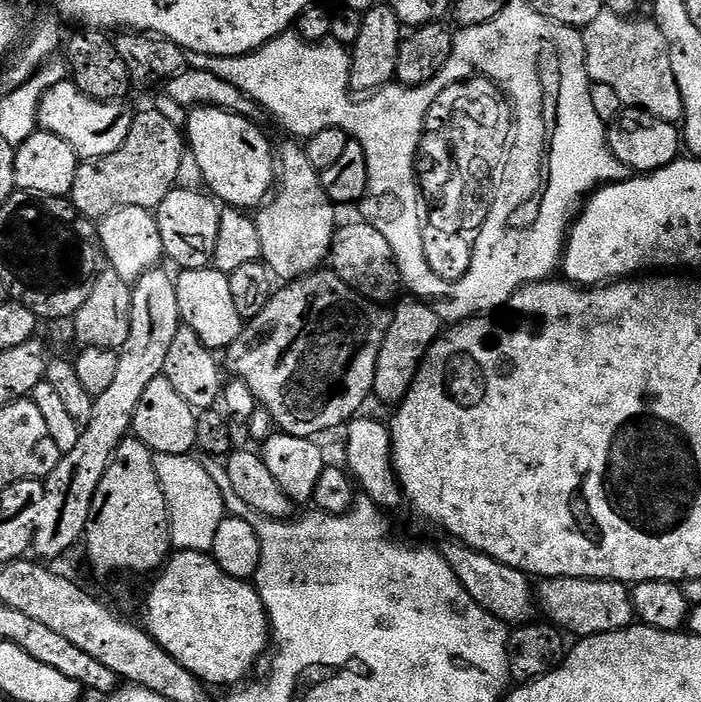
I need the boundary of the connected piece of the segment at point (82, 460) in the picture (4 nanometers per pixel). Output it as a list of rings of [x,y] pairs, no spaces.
[[[157,266],[150,272],[142,274],[142,278],[131,285],[132,306],[128,318],[128,337],[124,347],[118,352],[118,370],[114,374],[114,383],[107,390],[98,394],[92,401],[92,413],[88,423],[83,425],[80,441],[74,450],[61,455],[58,466],[44,480],[44,505],[40,510],[40,516],[36,524],[50,522],[50,530],[56,534],[56,550],[63,550],[64,544],[81,543],[84,527],[90,518],[90,506],[94,502],[94,490],[98,490],[98,482],[102,482],[102,474],[106,474],[106,466],[114,454],[114,450],[123,440],[129,439],[132,432],[132,415],[138,410],[138,402],[142,399],[142,393],[154,378],[158,378],[166,366],[166,354],[170,352],[170,342],[174,342],[174,334],[182,326],[180,311],[178,310],[178,294],[176,293],[175,279],[163,272],[163,267]]]

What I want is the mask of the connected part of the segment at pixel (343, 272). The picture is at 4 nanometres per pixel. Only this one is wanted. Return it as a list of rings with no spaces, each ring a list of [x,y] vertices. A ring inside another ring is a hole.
[[[365,220],[346,225],[343,223],[337,229],[332,240],[328,264],[340,280],[374,302],[381,302],[380,300],[390,297],[396,284],[398,286],[400,282],[389,242]]]

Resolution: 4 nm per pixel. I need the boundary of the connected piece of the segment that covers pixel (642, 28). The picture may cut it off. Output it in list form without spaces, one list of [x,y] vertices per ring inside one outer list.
[[[605,10],[598,14],[598,18],[594,18],[594,22],[590,22],[590,26],[583,28],[584,65],[588,68],[588,79],[610,86],[610,90],[614,90],[614,94],[618,94],[621,105],[641,108],[644,112],[654,114],[663,120],[679,121],[684,114],[682,94],[678,90],[678,82],[674,78],[674,70],[670,66],[666,42],[662,38],[655,19],[636,19],[619,16],[617,12]]]

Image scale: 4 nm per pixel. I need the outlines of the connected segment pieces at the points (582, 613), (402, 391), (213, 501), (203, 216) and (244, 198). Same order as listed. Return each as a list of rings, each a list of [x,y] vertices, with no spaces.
[[[553,576],[545,579],[544,584],[538,588],[538,604],[549,621],[555,627],[565,633],[573,632],[576,638],[597,636],[607,632],[620,632],[623,628],[633,623],[634,613],[632,610],[632,593],[629,585],[621,584],[618,580],[579,580],[578,578],[566,578],[565,576]]]
[[[407,298],[396,308],[386,324],[384,341],[378,350],[378,366],[374,370],[374,386],[372,391],[375,399],[384,404],[399,405],[404,399],[414,378],[418,374],[424,356],[432,349],[432,344],[442,335],[442,321],[438,314],[426,302],[415,298]]]
[[[153,455],[154,470],[160,479],[168,503],[168,519],[172,521],[172,542],[185,552],[211,553],[214,534],[226,518],[224,496],[216,484],[216,476],[208,473],[198,461],[187,456]]]
[[[173,188],[154,210],[158,230],[162,234],[165,257],[177,264],[177,269],[207,268],[214,258],[218,222],[222,208],[211,195],[194,188]]]
[[[193,108],[188,112],[186,144],[198,162],[198,170],[202,170],[207,191],[217,201],[233,208],[252,210],[263,205],[278,176],[274,144],[272,148],[258,125],[221,108]]]

